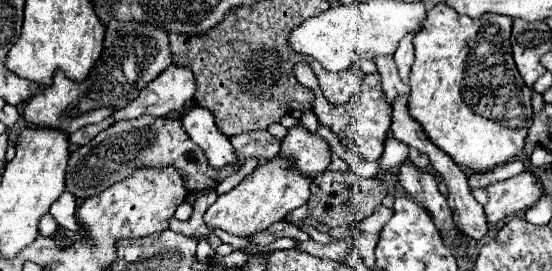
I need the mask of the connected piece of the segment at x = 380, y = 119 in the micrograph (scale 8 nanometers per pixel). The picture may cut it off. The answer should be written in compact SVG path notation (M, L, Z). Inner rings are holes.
M305 62L297 64L295 76L297 76L297 80L303 86L307 86L307 88L311 88L315 92L313 112L317 114L317 118L319 118L319 122L323 126L331 128L341 138L343 146L351 148L355 154L359 154L365 160L377 160L381 156L381 150L383 150L383 144L387 140L389 126L391 126L391 104L385 104L385 96L381 92L381 76L377 72L367 74L363 78L363 86L359 88L357 94L351 96L351 100L345 106L335 106L335 104L331 104L331 102L325 100L321 88L317 84L317 78L315 78L313 70ZM365 144L369 144L369 146L365 146Z

